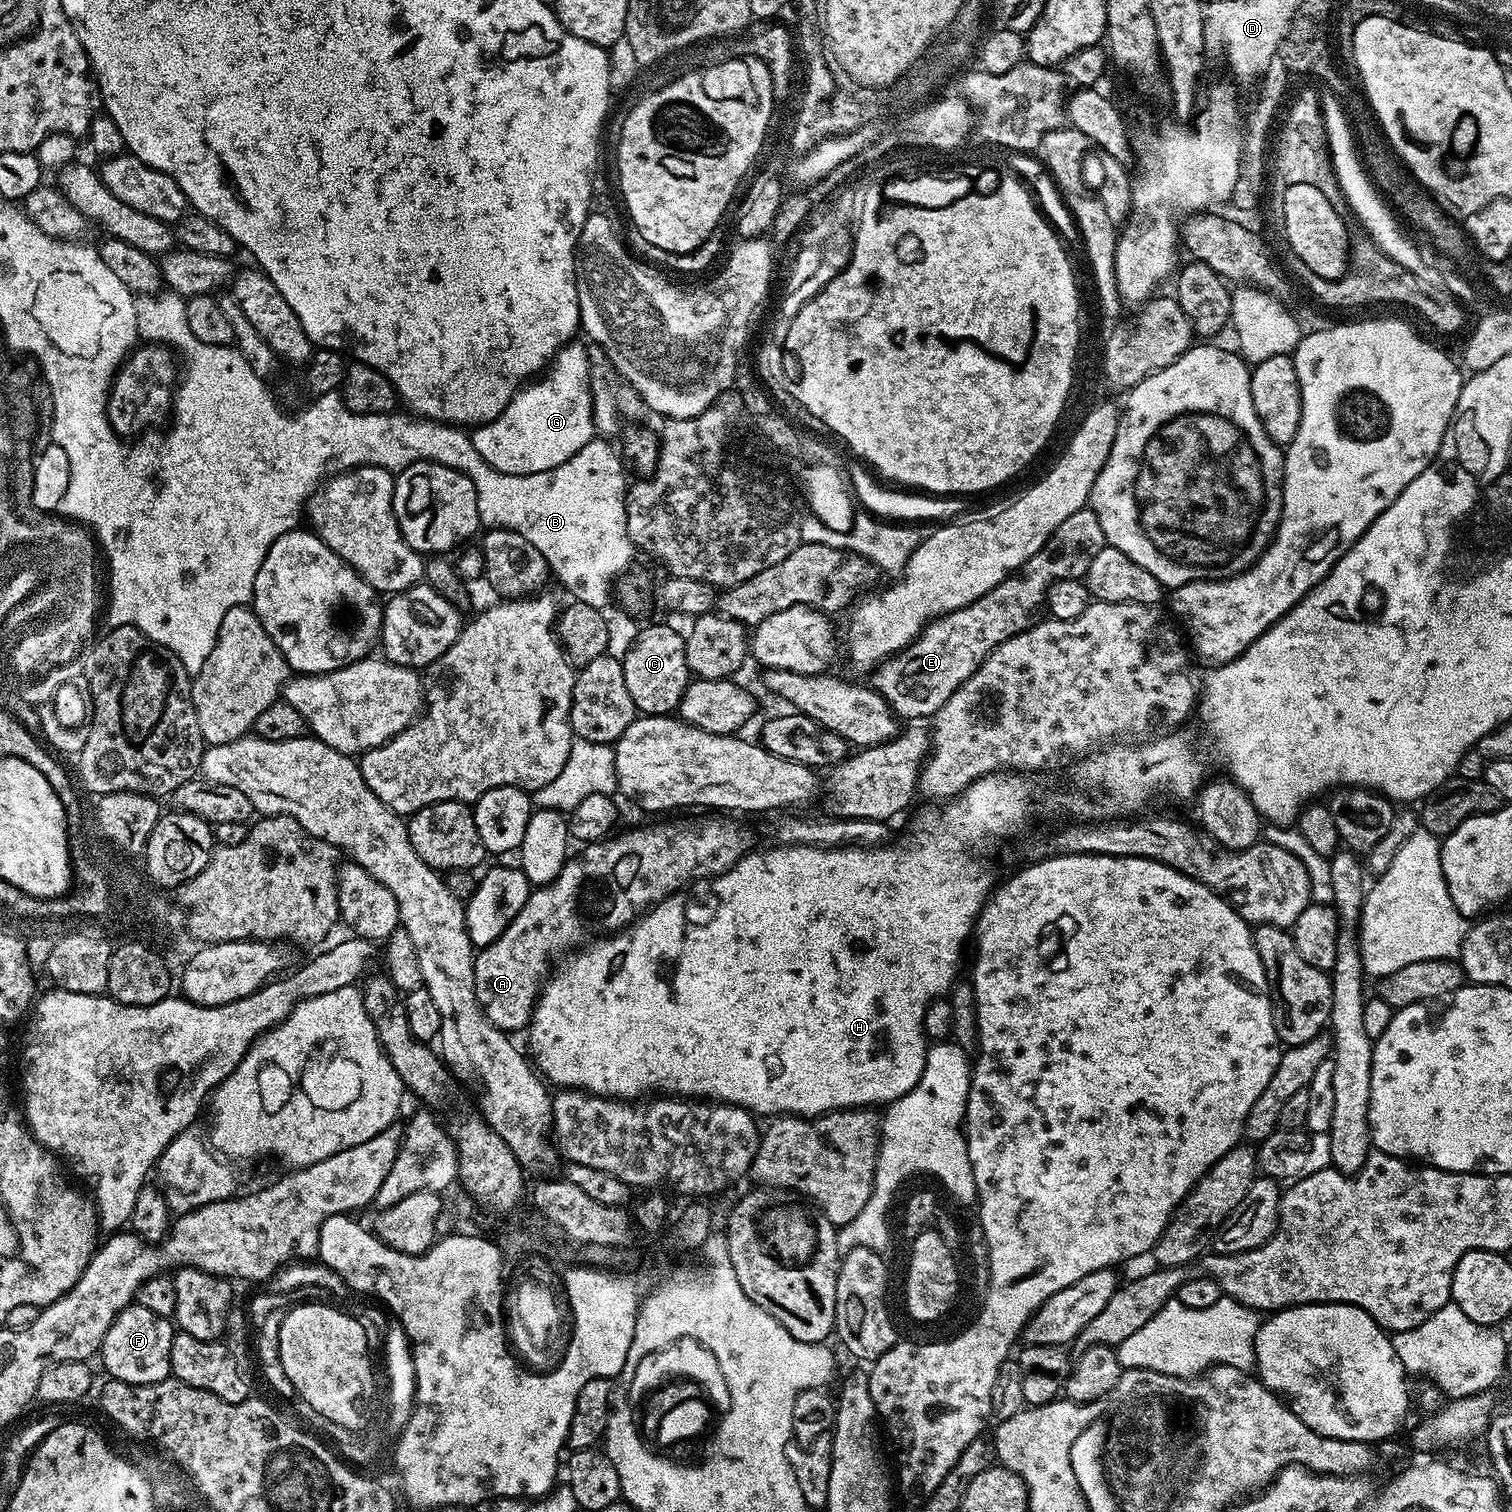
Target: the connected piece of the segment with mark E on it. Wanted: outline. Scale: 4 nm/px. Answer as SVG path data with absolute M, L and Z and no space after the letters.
M1086 506L1078 510L1078 514L1070 514L1070 518L1066 518L1066 522L1062 522L1062 526L1054 530L1052 537L1042 546L1042 550L1038 550L1034 558L1030 558L1020 567L1018 574L1009 576L1007 580L994 586L994 590L970 602L970 606L962 606L958 610L947 612L944 616L936 617L935 620L929 620L912 643L876 665L871 673L871 676L873 675L871 683L876 691L882 694L882 698L886 698L886 702L892 705L892 711L897 717L904 719L905 716L908 722L920 722L923 716L935 717L936 711L947 702L950 694L954 694L954 690L958 690L958 686L962 686L966 678L976 673L978 666L982 666L982 662L990 655L993 648L1037 623L1041 615L1039 612L1042 612L1048 599L1049 586L1055 580L1075 580L1083 577L1094 554L1098 554L1098 550L1102 550L1105 546L1106 537L1102 534L1099 515L1093 512L1091 507Z

